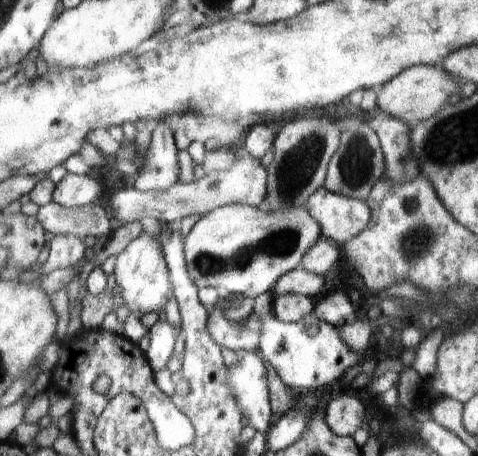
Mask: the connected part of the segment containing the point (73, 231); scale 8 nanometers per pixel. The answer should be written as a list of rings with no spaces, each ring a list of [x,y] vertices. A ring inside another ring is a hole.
[[[54,201],[42,205],[37,213],[40,224],[55,235],[74,235],[84,239],[87,236],[109,238],[115,223],[108,218],[106,208],[100,204],[84,207],[63,207]]]

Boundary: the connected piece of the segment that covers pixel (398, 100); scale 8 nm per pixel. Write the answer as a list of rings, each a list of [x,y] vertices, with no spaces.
[[[416,65],[407,68],[400,75],[391,80],[390,83],[377,91],[377,106],[380,110],[388,112],[392,117],[411,124],[426,120],[434,116],[445,104],[446,98],[454,92],[456,83],[443,67],[430,65]]]

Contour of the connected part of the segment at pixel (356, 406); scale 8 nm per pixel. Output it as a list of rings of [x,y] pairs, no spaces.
[[[347,392],[336,394],[324,411],[324,420],[328,426],[341,437],[352,437],[360,424],[364,408]]]

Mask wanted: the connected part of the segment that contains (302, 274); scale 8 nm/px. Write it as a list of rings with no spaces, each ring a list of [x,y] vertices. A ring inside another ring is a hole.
[[[300,267],[288,271],[286,275],[282,276],[275,284],[274,291],[271,294],[273,298],[288,293],[311,297],[318,294],[326,282],[326,278],[310,274],[306,269]]]

